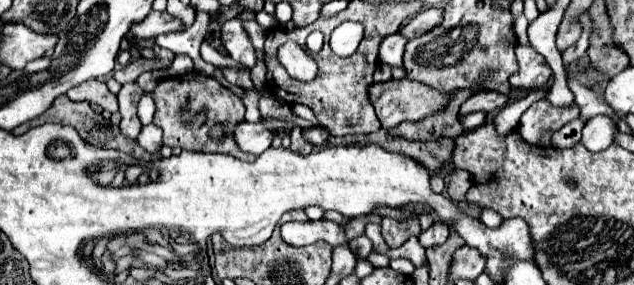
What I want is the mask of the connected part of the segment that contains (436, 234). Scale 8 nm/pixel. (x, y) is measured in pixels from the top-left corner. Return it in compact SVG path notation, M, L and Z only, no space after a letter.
M434 221L434 225L428 231L424 231L424 233L418 235L418 241L420 241L420 245L424 249L442 245L442 243L446 243L446 239L448 239L448 227L442 225L440 221Z

